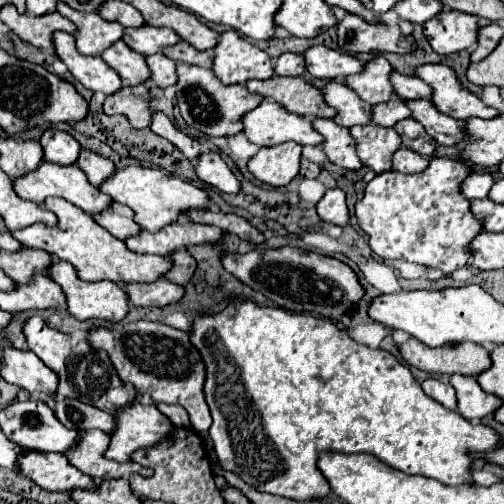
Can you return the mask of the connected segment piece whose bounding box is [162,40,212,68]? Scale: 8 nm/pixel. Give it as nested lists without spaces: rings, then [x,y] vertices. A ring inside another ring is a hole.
[[[180,40],[176,46],[168,46],[168,50],[162,50],[168,58],[176,60],[176,62],[184,62],[184,64],[194,64],[194,66],[202,66],[202,68],[210,68],[212,64],[212,52],[200,52],[194,46],[190,46],[188,42]]]

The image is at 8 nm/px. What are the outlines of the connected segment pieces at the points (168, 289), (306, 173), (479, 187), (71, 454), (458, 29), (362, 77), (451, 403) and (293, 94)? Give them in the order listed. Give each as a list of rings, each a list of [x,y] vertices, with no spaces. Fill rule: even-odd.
[[[160,278],[152,284],[128,284],[124,290],[134,306],[166,308],[184,298],[184,288],[168,282],[166,278]]]
[[[302,158],[302,166],[300,166],[300,176],[302,178],[316,178],[320,174],[320,166]]]
[[[472,172],[468,174],[468,178],[464,180],[464,186],[460,186],[460,192],[472,200],[472,198],[488,198],[490,186],[494,184],[492,176],[488,172]]]
[[[90,430],[86,432],[80,442],[68,450],[68,460],[84,474],[88,474],[94,480],[114,480],[114,478],[124,478],[124,474],[140,474],[140,476],[152,476],[150,468],[144,468],[136,462],[126,462],[118,464],[108,458],[104,458],[104,452],[108,450],[110,436],[100,432],[100,430]]]
[[[444,8],[442,14],[436,14],[422,24],[424,36],[432,50],[438,54],[452,54],[460,50],[472,50],[476,46],[476,16],[464,14],[458,10]]]
[[[376,56],[374,60],[364,64],[364,70],[360,74],[352,74],[340,82],[344,82],[348,88],[352,88],[364,102],[368,104],[380,104],[390,100],[394,94],[392,84],[388,80],[388,74],[392,72],[392,66],[384,56]]]
[[[428,378],[428,380],[422,382],[422,390],[424,390],[430,398],[434,398],[434,400],[440,402],[442,406],[446,406],[448,410],[456,410],[456,394],[454,394],[454,390],[452,390],[450,384],[440,382],[440,380],[436,380],[436,378]]]
[[[272,76],[268,80],[248,80],[246,88],[260,94],[264,100],[282,104],[288,112],[314,118],[332,118],[336,110],[330,108],[320,90],[298,76]]]

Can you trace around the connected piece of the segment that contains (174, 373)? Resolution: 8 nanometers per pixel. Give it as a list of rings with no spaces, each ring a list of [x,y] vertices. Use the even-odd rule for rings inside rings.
[[[132,322],[116,330],[96,328],[90,332],[90,344],[96,350],[104,350],[124,384],[132,384],[138,394],[148,392],[152,400],[164,404],[182,406],[192,420],[196,432],[206,432],[212,424],[208,404],[204,400],[204,378],[206,366],[200,352],[192,346],[190,334],[176,330],[162,322]]]

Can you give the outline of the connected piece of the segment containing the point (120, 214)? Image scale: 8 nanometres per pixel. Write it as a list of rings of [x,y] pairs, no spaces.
[[[114,204],[108,212],[96,214],[94,220],[100,226],[104,226],[110,234],[114,234],[118,240],[124,240],[124,242],[132,238],[132,234],[140,232],[140,226],[136,224],[132,210],[124,204]]]

